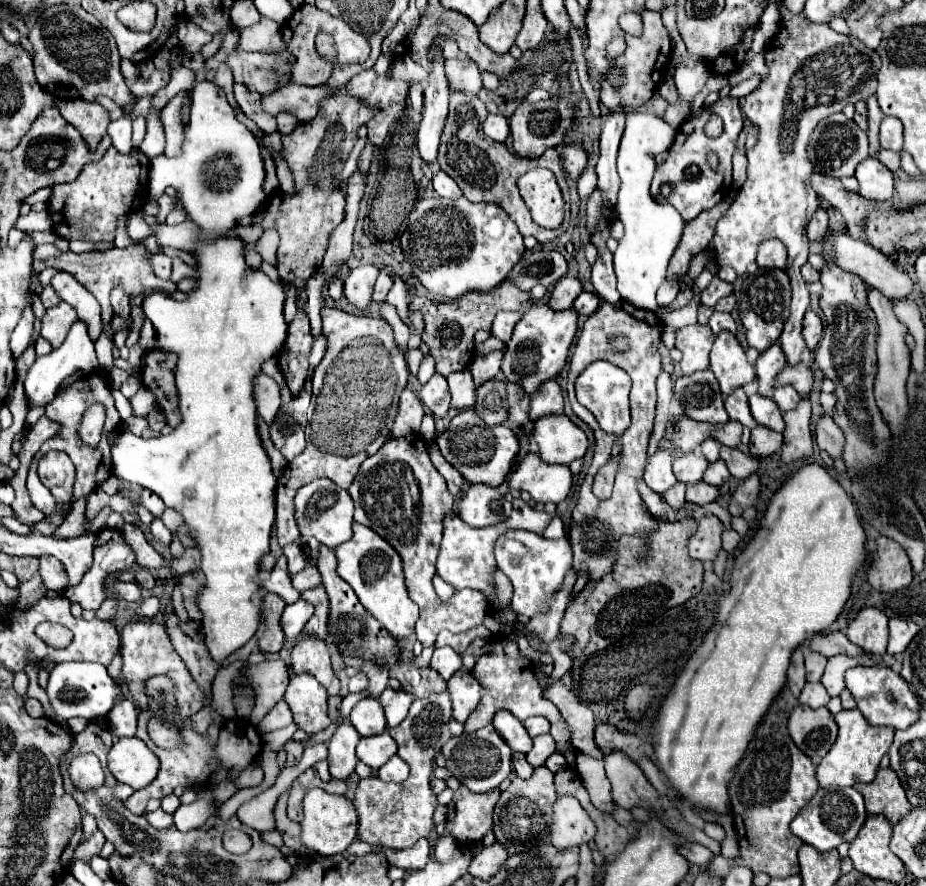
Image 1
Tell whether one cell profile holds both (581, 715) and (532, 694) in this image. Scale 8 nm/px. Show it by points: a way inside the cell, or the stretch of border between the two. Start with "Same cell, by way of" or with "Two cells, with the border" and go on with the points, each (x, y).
Two cells, with the border (544, 691), (545, 698), (558, 707), (570, 728), (570, 744)

